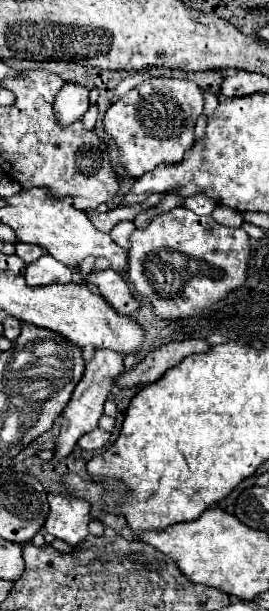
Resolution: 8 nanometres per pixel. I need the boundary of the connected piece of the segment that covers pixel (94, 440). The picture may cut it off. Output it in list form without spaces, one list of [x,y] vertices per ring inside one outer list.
[[[96,427],[94,431],[82,435],[80,441],[78,441],[78,445],[80,445],[82,449],[90,449],[90,451],[94,451],[94,449],[104,447],[104,445],[108,443],[108,439],[110,439],[110,433],[104,431],[104,429],[100,429],[100,427]]]

